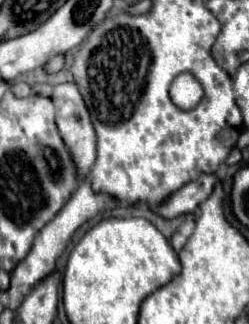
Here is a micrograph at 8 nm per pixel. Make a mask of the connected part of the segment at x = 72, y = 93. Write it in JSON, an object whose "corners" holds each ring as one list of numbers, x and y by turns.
{"corners":[[74,81,56,85,52,101,56,105,58,131,72,153,80,179,84,179,96,161,96,131,92,127,88,107,84,107,84,99]]}

